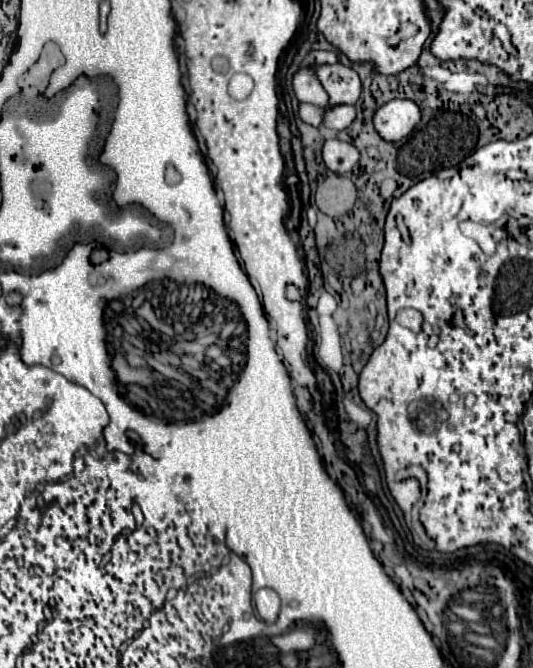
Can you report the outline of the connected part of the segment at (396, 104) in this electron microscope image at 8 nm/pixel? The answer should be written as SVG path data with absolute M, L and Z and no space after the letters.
M390 100L382 108L378 108L374 116L378 134L388 142L402 140L404 136L412 134L418 122L420 122L420 110L410 100Z

